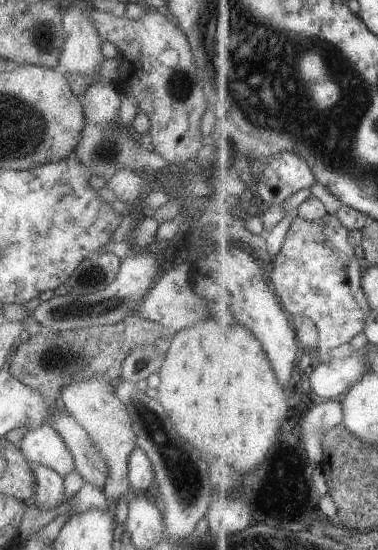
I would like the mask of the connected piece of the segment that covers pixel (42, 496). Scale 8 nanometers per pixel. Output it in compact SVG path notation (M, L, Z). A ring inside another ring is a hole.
M29 462L29 466L37 484L36 504L39 504L39 508L48 511L65 501L64 477L37 462Z

